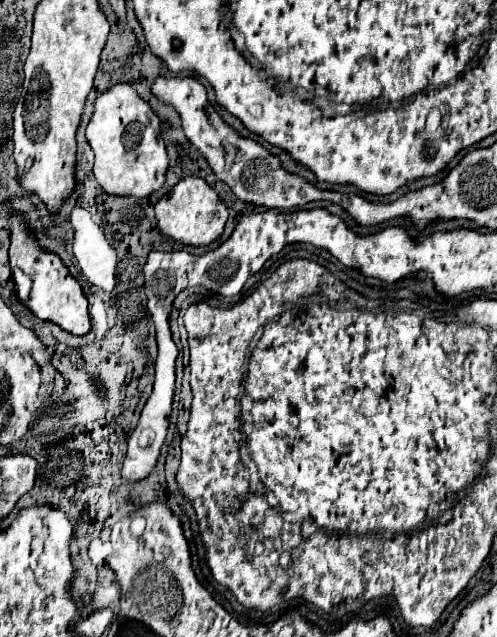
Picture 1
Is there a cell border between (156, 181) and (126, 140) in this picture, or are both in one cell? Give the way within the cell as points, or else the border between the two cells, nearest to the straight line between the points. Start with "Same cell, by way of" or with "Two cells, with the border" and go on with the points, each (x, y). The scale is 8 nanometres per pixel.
Same cell, by way of (155, 183), (135, 168)

